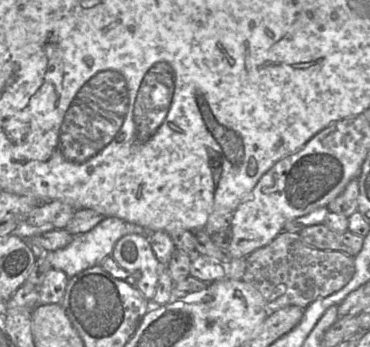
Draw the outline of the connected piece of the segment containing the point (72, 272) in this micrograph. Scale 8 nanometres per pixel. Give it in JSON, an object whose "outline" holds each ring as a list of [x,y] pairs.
{"outline":[[[105,217],[92,230],[74,236],[72,242],[66,247],[44,252],[44,254],[52,268],[63,271],[71,278],[88,268],[100,265],[105,258],[111,256],[116,242],[127,234],[141,234],[148,235],[149,237],[150,232],[140,225],[124,221],[117,217]]]}

